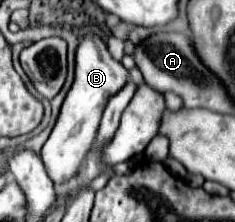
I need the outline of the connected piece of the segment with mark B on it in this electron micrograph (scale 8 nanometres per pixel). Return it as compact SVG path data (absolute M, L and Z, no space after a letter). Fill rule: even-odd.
M85 36L83 42L77 48L77 64L75 64L75 80L71 90L67 92L59 118L47 138L47 142L41 148L41 160L45 164L45 170L55 182L55 186L69 182L73 176L77 176L77 170L81 170L87 152L93 146L93 140L97 136L101 114L113 94L117 94L129 80L129 72L121 62L117 62L105 42L99 36Z

